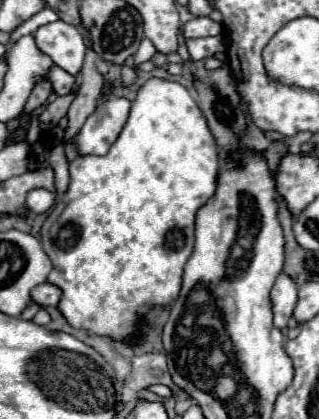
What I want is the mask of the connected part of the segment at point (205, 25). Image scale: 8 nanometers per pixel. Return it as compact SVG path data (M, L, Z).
M195 17L195 19L191 19L189 23L183 25L183 35L187 39L193 39L193 37L217 37L221 33L223 33L221 23L215 23L209 17Z

